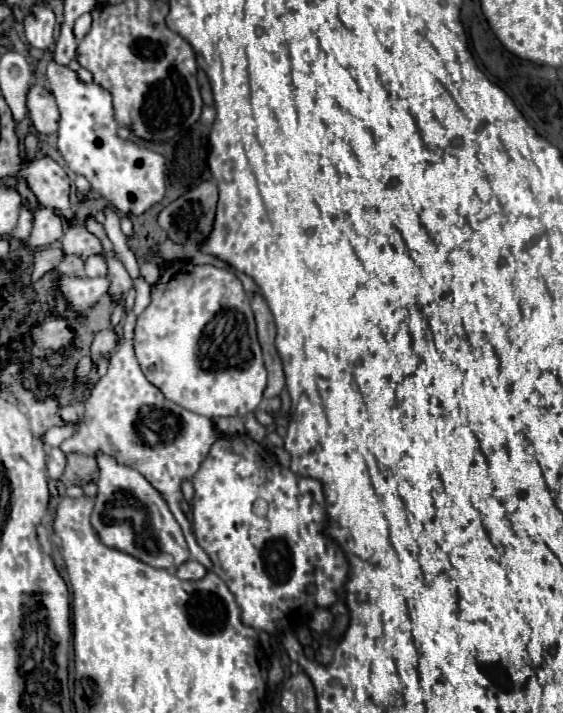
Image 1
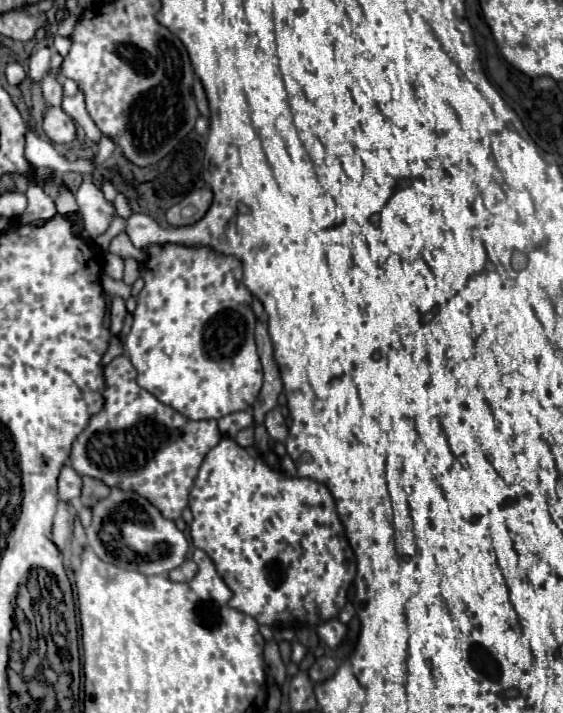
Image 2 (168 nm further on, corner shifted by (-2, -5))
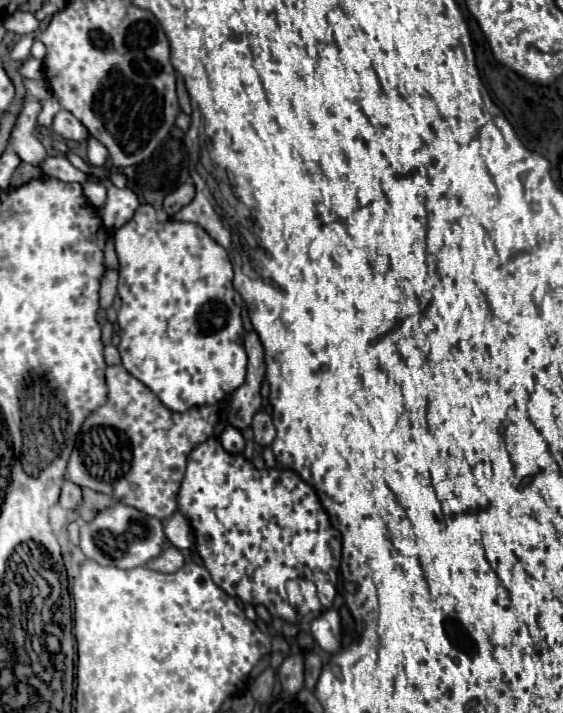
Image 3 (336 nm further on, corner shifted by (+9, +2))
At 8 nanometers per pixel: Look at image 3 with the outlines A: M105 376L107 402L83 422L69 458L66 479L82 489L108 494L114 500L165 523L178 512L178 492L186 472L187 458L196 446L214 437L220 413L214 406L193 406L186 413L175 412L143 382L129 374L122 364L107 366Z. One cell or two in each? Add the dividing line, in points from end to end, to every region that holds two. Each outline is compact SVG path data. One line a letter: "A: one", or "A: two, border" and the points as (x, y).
A: one

